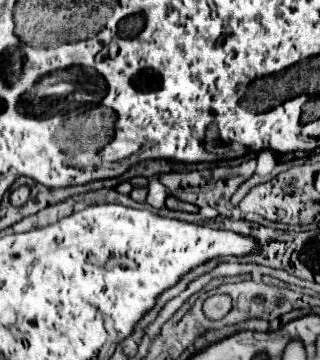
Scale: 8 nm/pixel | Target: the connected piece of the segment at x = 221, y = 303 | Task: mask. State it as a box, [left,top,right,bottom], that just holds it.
[203,296,231,320]

